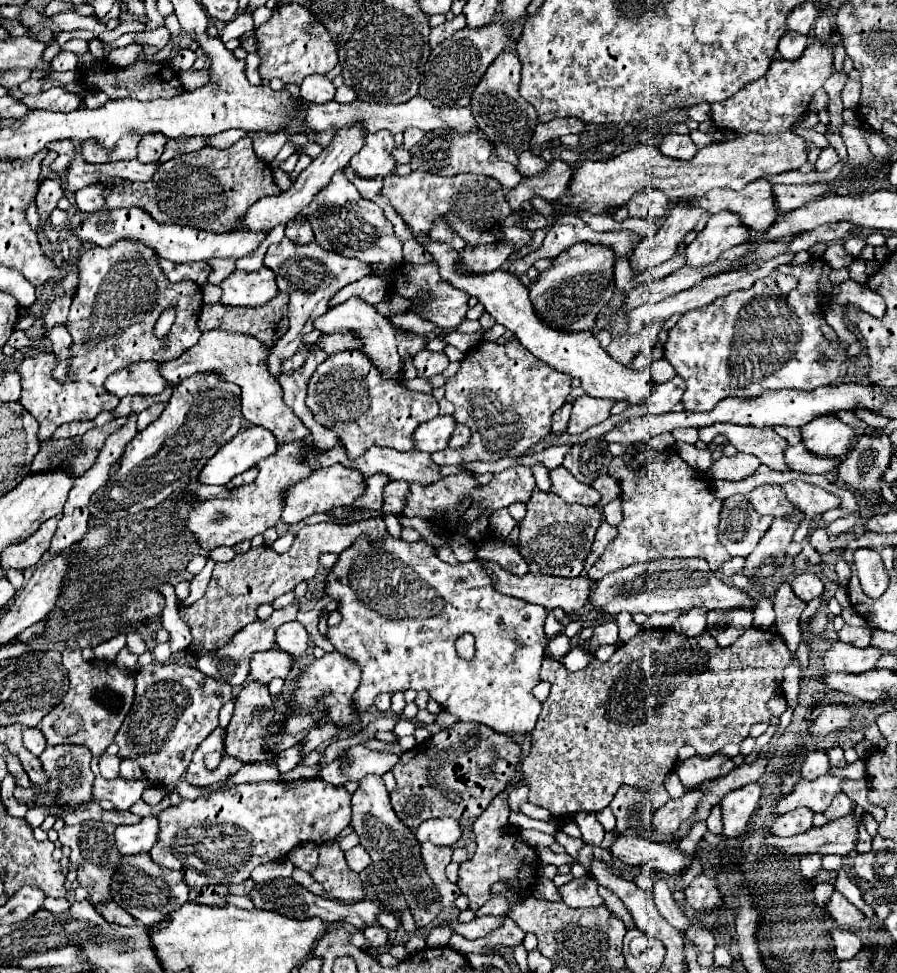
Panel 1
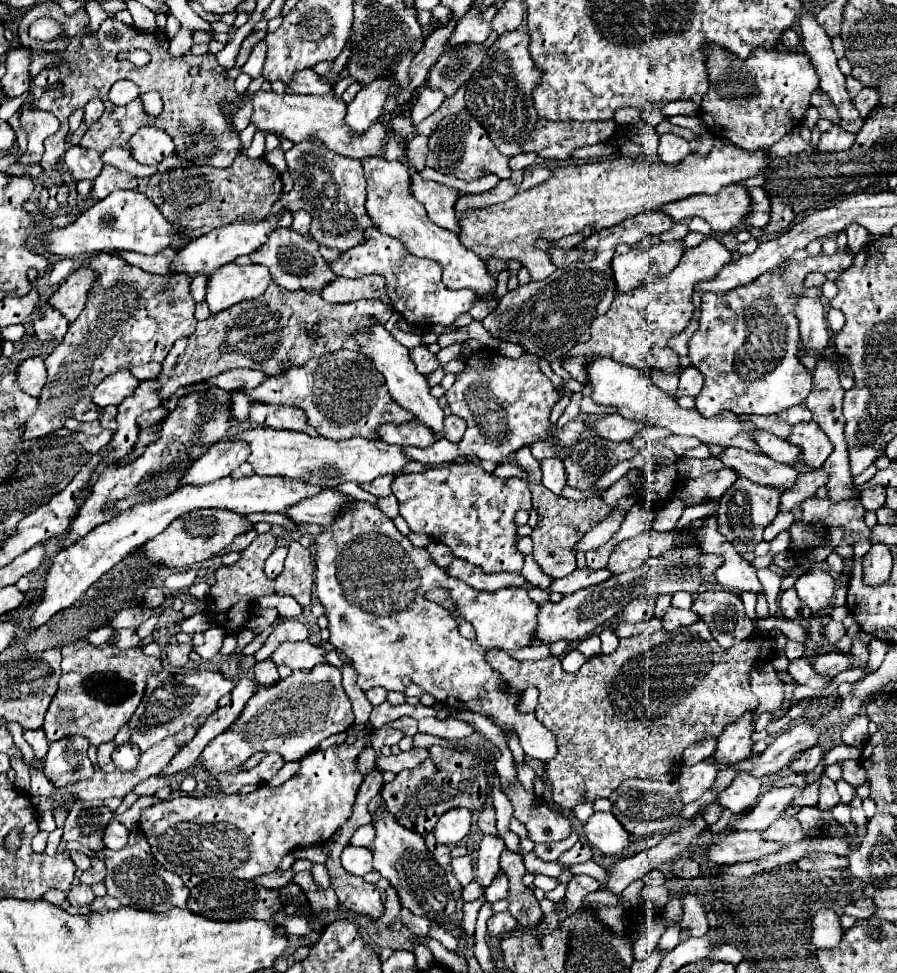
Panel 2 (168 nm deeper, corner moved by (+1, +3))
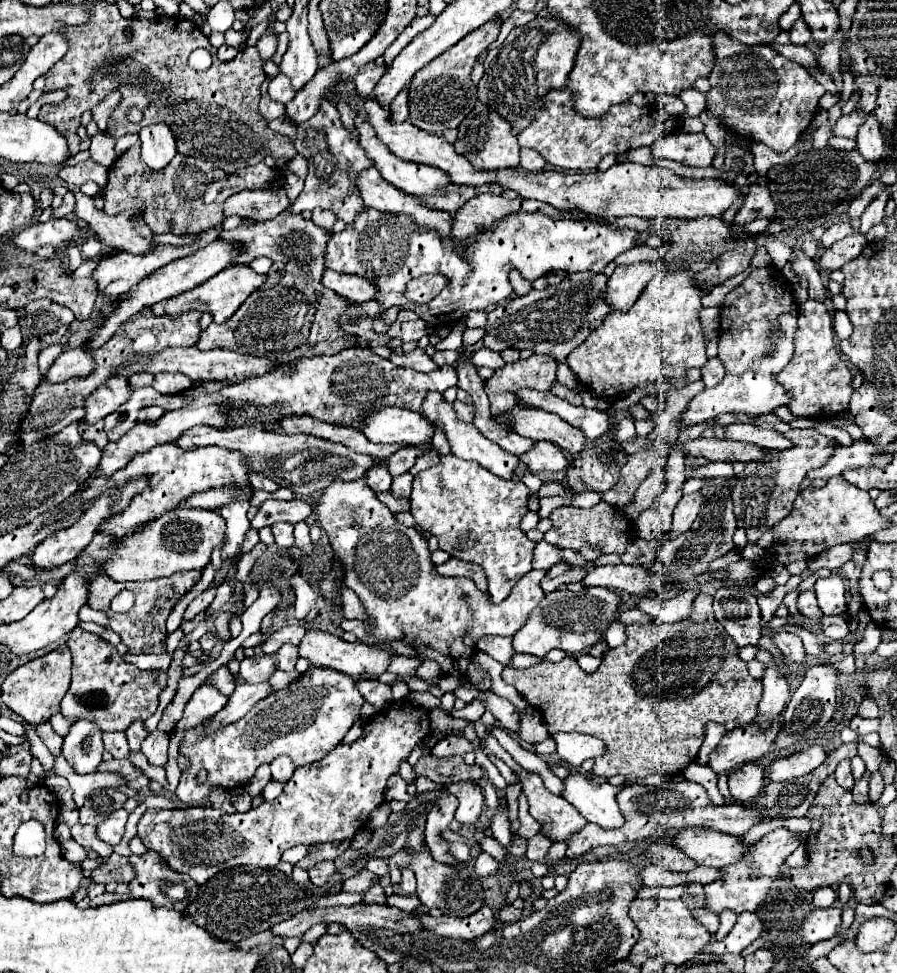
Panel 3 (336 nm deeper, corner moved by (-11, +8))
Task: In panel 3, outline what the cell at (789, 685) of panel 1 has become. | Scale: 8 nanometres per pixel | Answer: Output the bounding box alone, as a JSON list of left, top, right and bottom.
[797,590,823,620]

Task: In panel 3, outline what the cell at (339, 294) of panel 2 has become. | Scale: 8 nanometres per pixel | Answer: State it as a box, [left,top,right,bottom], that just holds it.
[323,270,377,302]

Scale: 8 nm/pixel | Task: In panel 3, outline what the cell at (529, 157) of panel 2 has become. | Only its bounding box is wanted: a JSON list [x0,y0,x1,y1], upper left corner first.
[521,148,545,172]

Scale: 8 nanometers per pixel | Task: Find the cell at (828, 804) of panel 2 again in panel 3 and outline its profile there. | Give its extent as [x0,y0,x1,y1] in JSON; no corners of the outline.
[835,762,855,790]

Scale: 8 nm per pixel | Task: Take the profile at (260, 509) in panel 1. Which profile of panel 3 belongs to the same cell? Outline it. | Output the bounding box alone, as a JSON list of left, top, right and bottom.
[103,510,225,580]

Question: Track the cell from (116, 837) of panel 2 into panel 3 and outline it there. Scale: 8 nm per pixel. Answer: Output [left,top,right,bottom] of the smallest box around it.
[97,808,127,846]

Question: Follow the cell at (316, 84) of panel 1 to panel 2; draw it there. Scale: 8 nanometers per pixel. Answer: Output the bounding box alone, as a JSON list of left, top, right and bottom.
[285,69,329,95]

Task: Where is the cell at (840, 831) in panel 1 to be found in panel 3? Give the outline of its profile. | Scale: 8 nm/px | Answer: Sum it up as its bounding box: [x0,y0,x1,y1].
[673,828,751,868]

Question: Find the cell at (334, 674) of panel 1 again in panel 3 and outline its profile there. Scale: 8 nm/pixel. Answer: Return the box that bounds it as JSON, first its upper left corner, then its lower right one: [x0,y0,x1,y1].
[175,666,365,806]

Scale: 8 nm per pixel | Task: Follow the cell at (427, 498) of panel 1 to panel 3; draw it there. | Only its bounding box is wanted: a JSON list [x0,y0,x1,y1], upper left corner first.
[411,454,533,602]

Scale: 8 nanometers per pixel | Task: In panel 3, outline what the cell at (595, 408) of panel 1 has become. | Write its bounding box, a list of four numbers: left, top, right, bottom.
[509,408,587,454]

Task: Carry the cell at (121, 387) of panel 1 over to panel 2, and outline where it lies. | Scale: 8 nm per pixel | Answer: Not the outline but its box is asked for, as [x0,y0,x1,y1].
[91,369,139,409]

